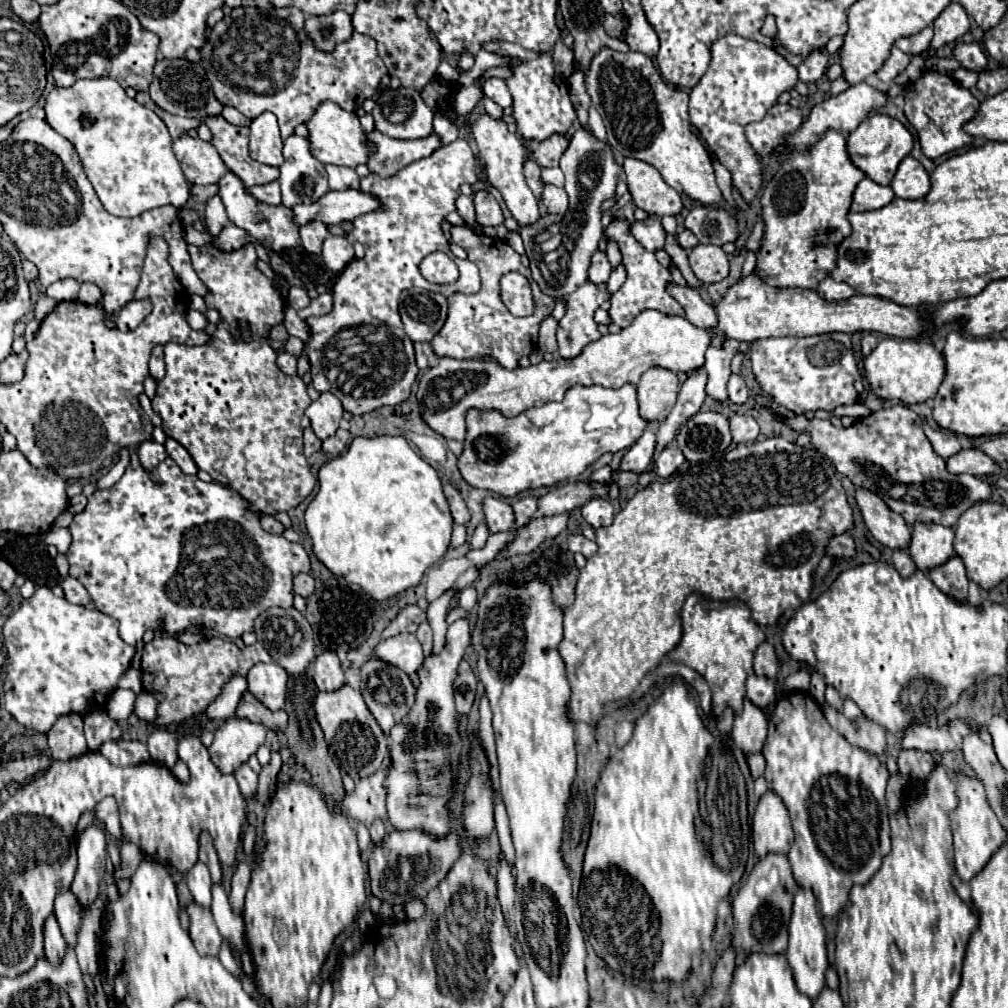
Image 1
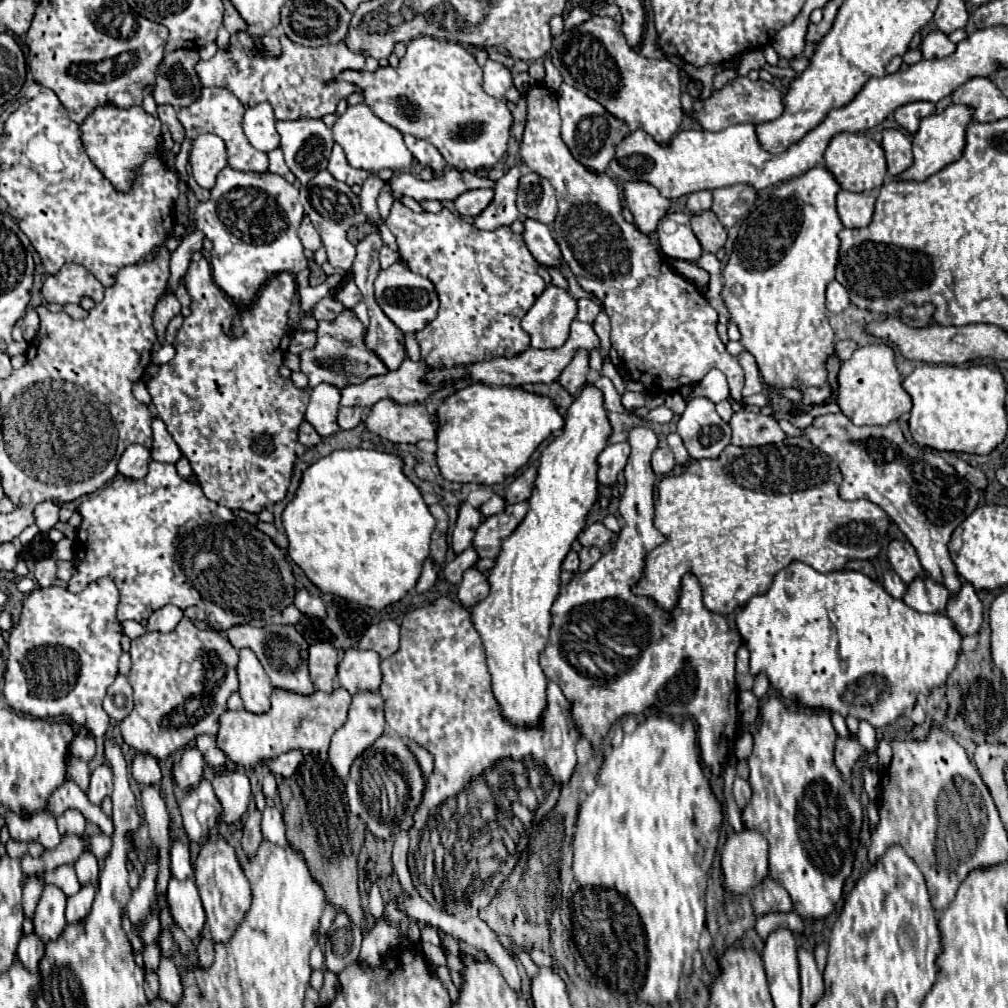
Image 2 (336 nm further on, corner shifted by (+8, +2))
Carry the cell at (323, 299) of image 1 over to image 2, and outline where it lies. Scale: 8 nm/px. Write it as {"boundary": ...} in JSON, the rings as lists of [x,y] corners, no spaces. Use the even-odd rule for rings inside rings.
{"boundary":[[[349,280],[335,296],[337,296],[337,300],[341,300],[347,308],[353,308],[355,304],[359,304],[359,302],[363,300],[363,296],[361,296],[361,292],[359,292],[359,288],[357,288],[357,284],[355,284],[353,280]]]}

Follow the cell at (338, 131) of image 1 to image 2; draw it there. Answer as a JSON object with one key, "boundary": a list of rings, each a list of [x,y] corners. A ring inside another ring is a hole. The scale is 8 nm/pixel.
{"boundary":[[[355,104],[345,110],[345,114],[339,116],[339,120],[333,126],[333,138],[335,142],[343,148],[349,164],[353,168],[363,168],[363,170],[409,170],[413,164],[413,154],[407,150],[403,142],[403,134],[377,118],[367,104]]]}

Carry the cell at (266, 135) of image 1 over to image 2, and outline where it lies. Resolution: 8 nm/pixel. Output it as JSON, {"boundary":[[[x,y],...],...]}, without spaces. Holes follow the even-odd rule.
{"boundary":[[[261,102],[253,108],[247,108],[243,118],[245,136],[255,148],[271,152],[279,146],[279,134],[275,130],[275,122],[277,120],[273,116],[273,108],[269,102]]]}

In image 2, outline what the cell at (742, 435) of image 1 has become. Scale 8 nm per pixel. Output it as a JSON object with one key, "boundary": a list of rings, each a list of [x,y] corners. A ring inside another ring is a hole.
{"boundary":[[[735,412],[729,426],[733,430],[731,444],[743,448],[775,444],[785,438],[785,432],[779,428],[777,420],[755,412]]]}

